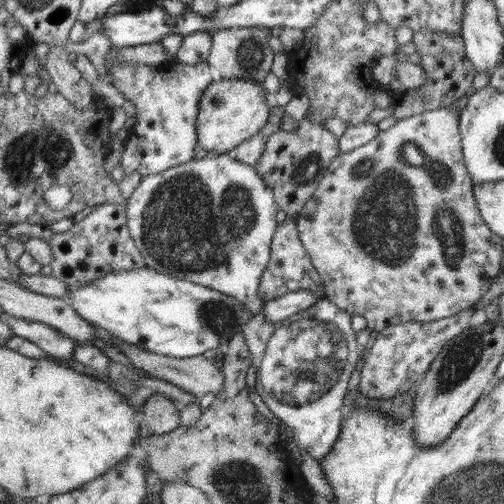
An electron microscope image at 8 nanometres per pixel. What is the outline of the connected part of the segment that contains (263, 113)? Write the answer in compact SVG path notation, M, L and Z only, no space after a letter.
M246 77L211 81L201 96L196 118L199 148L210 155L231 153L241 142L260 132L268 121L269 109L265 92L258 81Z

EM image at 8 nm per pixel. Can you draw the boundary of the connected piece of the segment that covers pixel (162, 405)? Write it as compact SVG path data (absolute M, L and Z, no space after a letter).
M152 392L142 408L139 436L164 434L174 430L180 422L180 408L161 392Z

